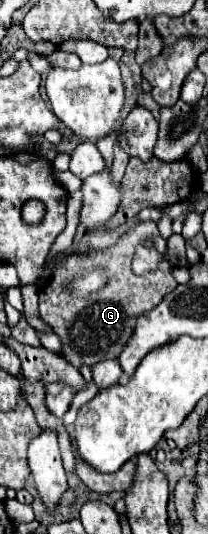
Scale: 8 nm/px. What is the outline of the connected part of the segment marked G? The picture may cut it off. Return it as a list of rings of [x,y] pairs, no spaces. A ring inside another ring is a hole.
[[[147,220],[133,226],[131,232],[123,236],[115,246],[87,258],[89,266],[95,268],[103,264],[103,268],[107,268],[107,284],[99,288],[99,292],[89,292],[87,296],[67,296],[67,292],[63,292],[63,284],[67,284],[75,272],[71,274],[63,268],[55,270],[53,276],[39,288],[39,316],[59,336],[63,344],[61,356],[75,368],[81,368],[83,364],[97,364],[107,358],[117,358],[127,340],[133,336],[137,316],[155,308],[165,294],[175,290],[177,282],[171,276],[173,268],[169,262],[161,262],[157,270],[143,276],[135,276],[131,272],[135,246],[147,238],[153,238],[155,248],[163,252],[163,236],[159,234],[157,222]]]

